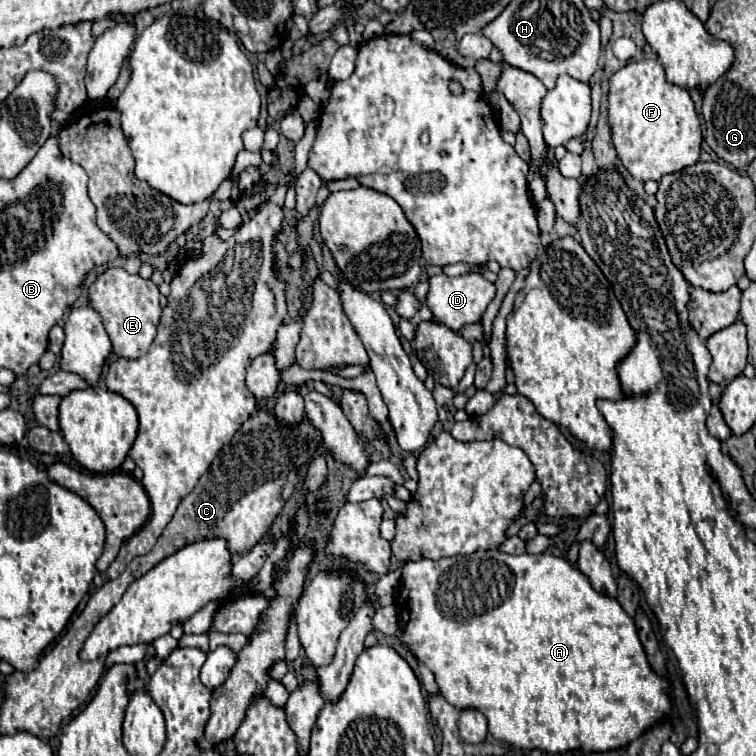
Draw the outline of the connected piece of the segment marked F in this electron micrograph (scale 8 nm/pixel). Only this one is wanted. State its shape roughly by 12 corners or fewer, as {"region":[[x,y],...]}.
{"region":[[658,61],[610,79],[612,141],[640,181],[700,161],[686,89]]}

